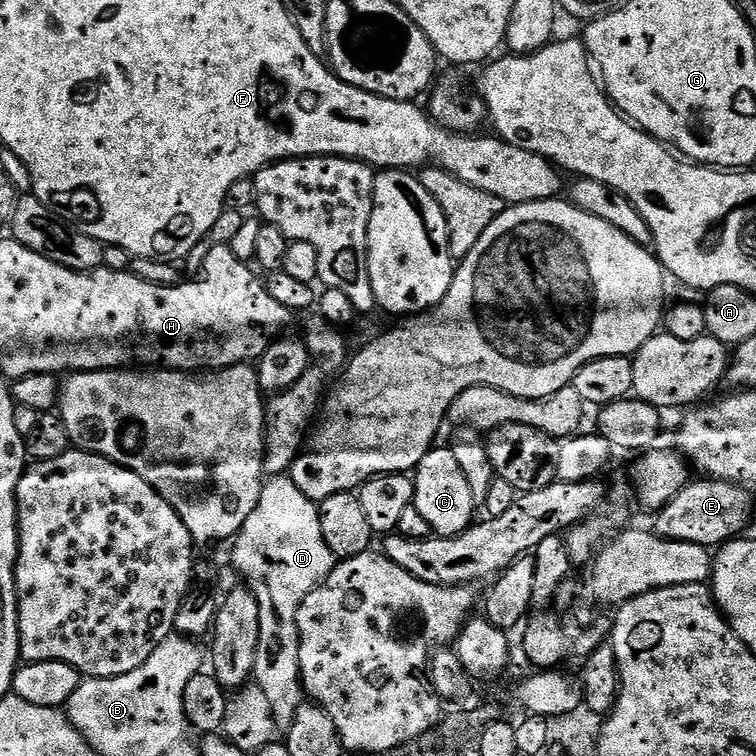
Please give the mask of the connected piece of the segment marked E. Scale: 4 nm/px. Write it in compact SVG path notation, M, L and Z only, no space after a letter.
M696 478L687 484L666 506L655 513L654 531L663 540L674 542L690 542L705 546L727 544L737 539L740 532L752 520L753 493L739 484L731 484L725 480L709 480Z

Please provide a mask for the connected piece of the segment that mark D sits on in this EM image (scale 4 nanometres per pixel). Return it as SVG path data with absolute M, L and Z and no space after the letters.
M288 474L271 477L265 483L258 498L258 506L254 506L254 514L246 518L246 522L236 533L232 546L232 560L236 563L237 570L244 575L243 583L252 591L254 598L258 598L260 641L252 671L254 684L260 687L259 695L269 699L277 729L287 730L294 722L294 714L298 714L298 710L306 703L304 684L300 680L298 610L302 602L306 602L306 596L331 574L338 561L330 546L326 546L326 538L322 538L322 522L317 501L306 498L306 494L298 490Z

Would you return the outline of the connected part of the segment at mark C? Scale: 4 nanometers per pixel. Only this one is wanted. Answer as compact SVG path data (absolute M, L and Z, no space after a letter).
M433 446L426 458L414 470L413 505L430 522L433 533L437 536L457 536L466 529L472 527L476 508L478 512L478 501L474 494L470 494L470 482L466 482L466 474L458 467L458 458L454 458L451 447Z

